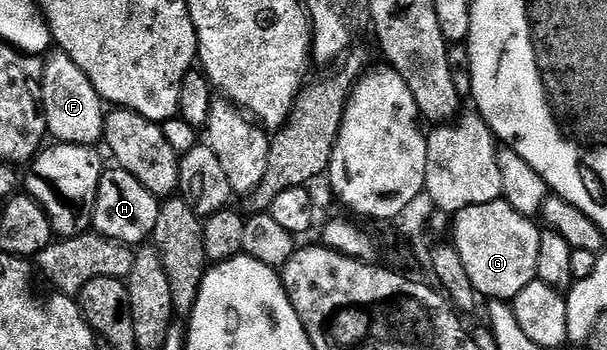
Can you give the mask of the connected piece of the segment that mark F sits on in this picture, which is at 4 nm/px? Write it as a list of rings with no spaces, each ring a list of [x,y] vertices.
[[[59,51],[49,52],[44,61],[44,118],[48,133],[65,145],[96,147],[104,136],[105,116],[105,102],[100,100],[90,79],[86,79],[82,67],[78,67],[70,55]]]

